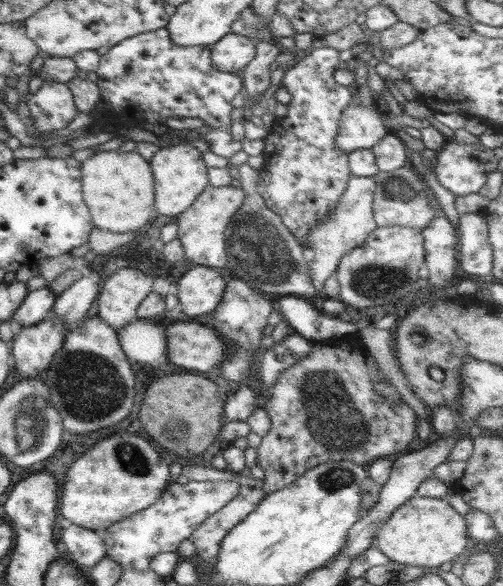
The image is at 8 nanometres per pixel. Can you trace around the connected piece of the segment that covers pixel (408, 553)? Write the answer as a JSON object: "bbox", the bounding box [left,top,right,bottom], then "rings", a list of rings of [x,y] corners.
{"bbox":[375,496,473,567],"rings":[[[413,496],[399,506],[378,531],[375,546],[391,561],[408,566],[439,567],[462,555],[473,542],[466,532],[466,521],[449,504],[448,498]]]}

